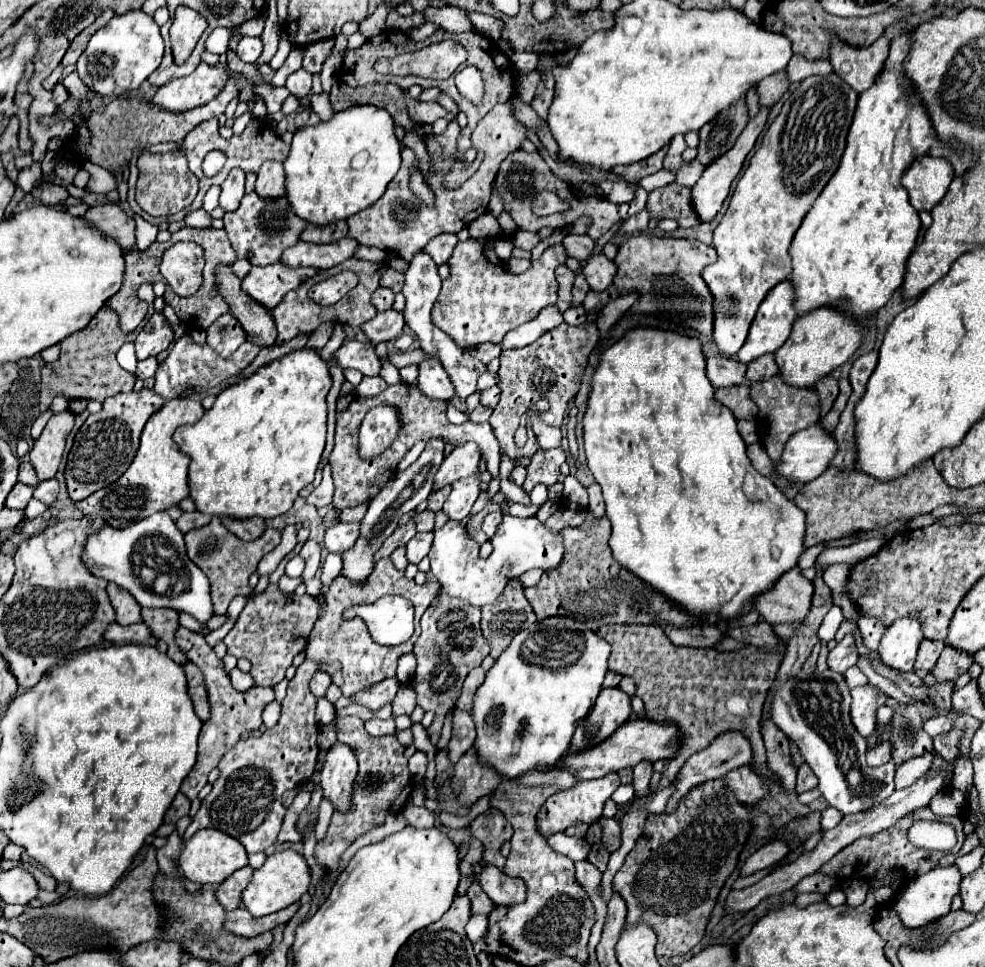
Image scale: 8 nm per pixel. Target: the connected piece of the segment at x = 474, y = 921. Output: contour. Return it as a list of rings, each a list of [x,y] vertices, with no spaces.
[[[471,915],[471,919],[469,919],[469,923],[467,923],[465,929],[467,929],[469,939],[475,943],[477,939],[483,937],[485,927],[487,927],[487,915]]]

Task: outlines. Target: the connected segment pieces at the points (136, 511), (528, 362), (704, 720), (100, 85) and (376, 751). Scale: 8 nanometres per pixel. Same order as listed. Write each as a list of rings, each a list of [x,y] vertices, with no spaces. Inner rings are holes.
[[[191,399],[167,401],[145,423],[143,433],[141,433],[139,451],[133,459],[133,463],[129,465],[129,469],[109,487],[93,493],[89,499],[77,501],[75,507],[83,515],[97,515],[97,517],[105,519],[107,525],[127,527],[143,517],[149,517],[157,511],[167,511],[169,507],[177,505],[181,499],[185,499],[189,495],[189,485],[187,485],[189,457],[177,449],[177,443],[173,441],[173,433],[181,425],[197,423],[203,417],[203,413],[205,411],[199,401],[191,401]]]
[[[567,323],[555,327],[553,331],[541,335],[535,343],[521,347],[521,349],[507,349],[501,353],[499,361],[499,387],[501,387],[501,401],[499,405],[493,409],[491,417],[489,417],[489,425],[493,427],[495,437],[501,443],[501,451],[511,457],[531,457],[535,453],[535,445],[533,441],[527,443],[527,447],[517,447],[513,443],[513,435],[519,427],[519,419],[525,411],[529,411],[533,407],[535,401],[547,397],[547,401],[551,403],[549,411],[547,411],[547,423],[563,423],[563,415],[567,409],[567,403],[575,397],[575,393],[579,391],[579,383],[587,365],[587,357],[589,353],[595,349],[599,341],[599,331],[595,327],[595,323],[583,323],[577,327],[571,327]]]
[[[605,625],[597,629],[597,635],[611,645],[609,671],[627,675],[635,681],[635,695],[643,699],[647,717],[655,721],[675,721],[681,733],[681,749],[677,757],[665,761],[665,771],[657,789],[652,789],[647,797],[639,798],[637,807],[643,807],[653,793],[671,785],[687,757],[705,749],[713,739],[717,739],[717,735],[727,731],[743,733],[753,751],[749,767],[755,773],[779,783],[779,779],[767,767],[759,723],[765,695],[771,689],[785,655],[785,641],[781,641],[773,651],[763,651],[757,647],[745,647],[741,651],[717,651],[677,647],[669,641],[663,629],[655,625]],[[733,703],[739,703],[739,709],[735,709]]]
[[[131,11],[113,17],[105,27],[101,27],[91,37],[75,67],[81,81],[99,97],[119,97],[127,91],[139,89],[139,85],[159,67],[163,51],[165,43],[153,17],[145,15],[143,11]]]
[[[341,717],[335,719],[337,741],[353,747],[355,757],[359,761],[359,777],[355,779],[355,813],[333,813],[329,831],[321,843],[315,845],[315,857],[319,863],[325,865],[327,873],[333,873],[339,865],[341,853],[363,833],[373,827],[383,825],[387,815],[399,813],[413,791],[413,783],[407,769],[407,759],[403,755],[405,747],[397,741],[395,735],[385,737],[371,737],[367,735],[363,721],[359,717]]]

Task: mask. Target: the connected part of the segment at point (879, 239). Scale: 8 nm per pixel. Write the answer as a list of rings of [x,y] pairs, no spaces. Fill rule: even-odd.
[[[905,35],[893,39],[889,57],[875,85],[869,91],[863,91],[859,95],[857,111],[855,111],[855,117],[853,117],[853,123],[847,135],[847,149],[843,153],[839,169],[835,171],[833,179],[829,179],[823,193],[817,197],[817,201],[805,215],[793,239],[793,247],[789,247],[789,257],[791,257],[791,267],[793,267],[789,281],[775,285],[769,291],[769,295],[763,299],[763,303],[759,305],[759,311],[749,329],[749,337],[737,353],[741,363],[751,363],[753,359],[761,355],[775,353],[789,339],[793,321],[813,309],[833,307],[853,319],[873,315],[891,299],[891,295],[903,283],[905,263],[917,243],[915,239],[919,235],[921,221],[919,221],[919,213],[913,209],[913,205],[909,205],[909,195],[899,181],[905,169],[915,161],[915,155],[925,155],[935,139],[931,119],[923,103],[919,101],[919,97],[911,97],[913,93],[909,89],[909,79],[903,73],[901,61],[909,53],[909,45],[911,41]]]

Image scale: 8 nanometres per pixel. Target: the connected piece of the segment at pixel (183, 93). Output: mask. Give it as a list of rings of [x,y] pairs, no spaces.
[[[201,63],[191,75],[173,79],[165,87],[161,87],[155,93],[153,103],[169,111],[187,111],[209,103],[223,91],[223,85],[227,81],[229,81],[227,65],[219,63],[211,67],[207,63]]]

